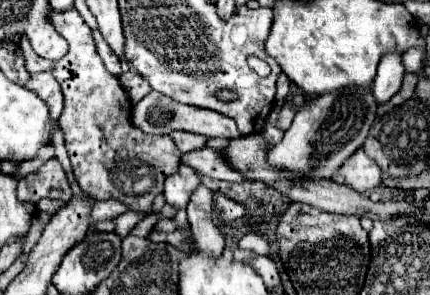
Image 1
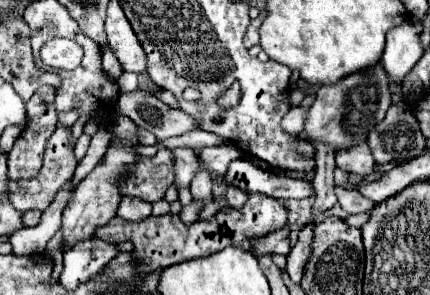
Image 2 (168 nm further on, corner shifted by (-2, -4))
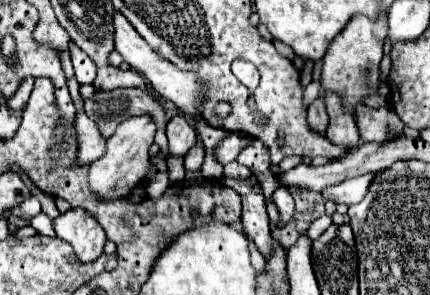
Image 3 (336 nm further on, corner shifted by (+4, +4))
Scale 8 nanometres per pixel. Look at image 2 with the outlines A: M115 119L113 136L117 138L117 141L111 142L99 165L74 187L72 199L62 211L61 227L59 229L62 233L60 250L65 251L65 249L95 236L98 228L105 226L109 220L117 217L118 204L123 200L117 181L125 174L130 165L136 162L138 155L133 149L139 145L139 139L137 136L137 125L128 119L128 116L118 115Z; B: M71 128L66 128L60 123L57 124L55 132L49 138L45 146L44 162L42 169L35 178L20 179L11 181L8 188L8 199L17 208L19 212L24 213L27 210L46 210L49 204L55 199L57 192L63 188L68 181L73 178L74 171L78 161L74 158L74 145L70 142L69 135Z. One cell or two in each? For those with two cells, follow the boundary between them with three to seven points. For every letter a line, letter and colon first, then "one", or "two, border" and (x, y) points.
A: one
B: one

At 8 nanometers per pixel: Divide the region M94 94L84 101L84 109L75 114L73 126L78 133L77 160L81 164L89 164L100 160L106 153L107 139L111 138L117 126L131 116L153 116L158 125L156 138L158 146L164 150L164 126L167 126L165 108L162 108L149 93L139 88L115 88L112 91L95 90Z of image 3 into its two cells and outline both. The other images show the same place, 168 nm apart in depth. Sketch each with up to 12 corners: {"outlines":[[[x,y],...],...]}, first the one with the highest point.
{"outlines":[[[139,88],[95,90],[84,112],[105,139],[131,116],[153,116],[164,150],[165,108]],[[84,110],[75,114],[78,133],[77,160],[100,160],[107,139]]]}

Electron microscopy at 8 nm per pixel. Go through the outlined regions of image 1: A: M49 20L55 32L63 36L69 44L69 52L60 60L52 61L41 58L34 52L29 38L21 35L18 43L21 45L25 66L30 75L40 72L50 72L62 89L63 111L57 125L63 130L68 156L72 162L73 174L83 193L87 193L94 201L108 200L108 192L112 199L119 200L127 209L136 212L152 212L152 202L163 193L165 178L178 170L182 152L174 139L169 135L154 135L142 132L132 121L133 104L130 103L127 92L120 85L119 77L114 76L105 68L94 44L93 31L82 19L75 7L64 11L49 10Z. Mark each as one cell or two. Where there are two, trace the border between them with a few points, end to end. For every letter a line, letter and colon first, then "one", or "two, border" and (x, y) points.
A: one

